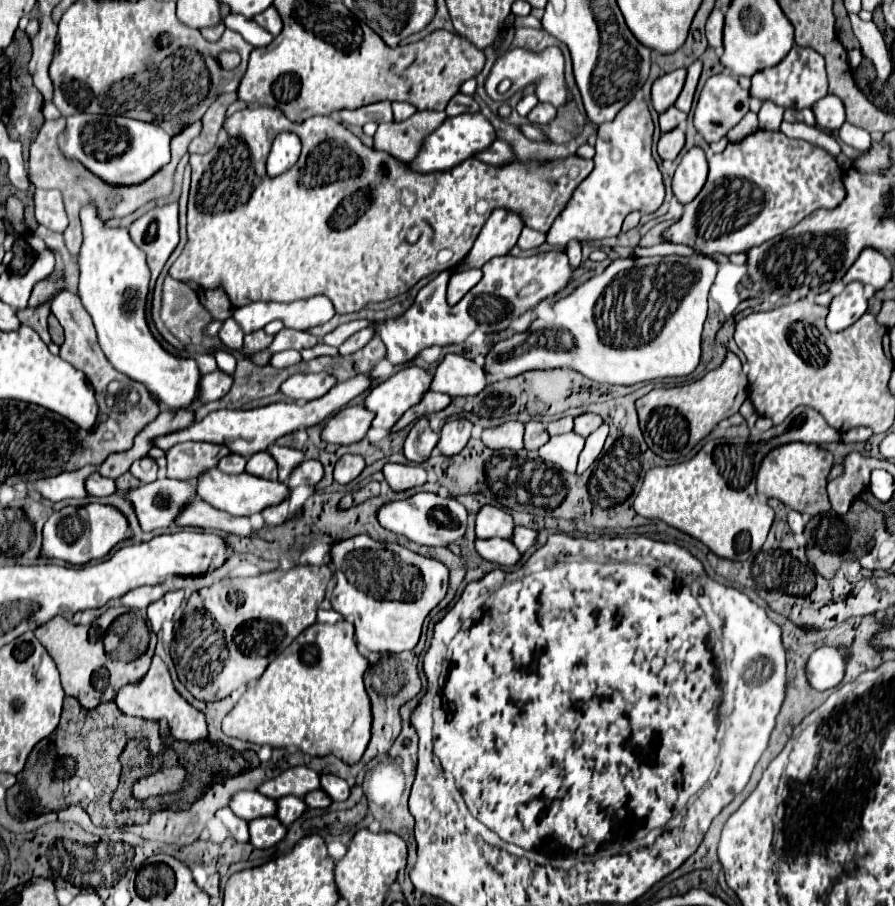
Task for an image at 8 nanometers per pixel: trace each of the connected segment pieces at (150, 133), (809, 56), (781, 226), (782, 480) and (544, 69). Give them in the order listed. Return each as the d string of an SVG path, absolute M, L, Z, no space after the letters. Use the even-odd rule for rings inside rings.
M72 114L66 118L66 128L58 136L58 148L64 158L76 158L86 166L92 174L96 174L102 182L110 186L130 186L148 180L156 174L164 164L170 162L170 136L154 124L124 118L124 116L104 116L104 114Z
M792 46L792 50L786 54L786 58L766 70L760 70L752 76L752 96L760 100L772 100L778 106L784 108L810 108L814 102L824 98L828 94L828 82L826 82L826 68L824 68L824 58L812 50L812 48L800 48Z
M756 130L748 134L748 138L728 144L724 152L708 158L708 180L704 188L692 202L684 206L682 218L672 224L664 236L674 244L688 244L696 252L704 252L708 256L714 252L726 256L746 252L752 246L760 246L774 236L784 234L818 208L836 208L846 196L842 176L844 172L836 164L836 158L824 148L804 140L792 140L782 132Z
M790 442L774 448L760 464L756 486L758 494L766 498L778 498L792 510L800 514L816 516L830 510L830 500L826 494L826 476L834 464L834 458L828 450L822 450L816 444L806 442Z
M548 46L544 48L542 52L534 52L534 50L528 50L528 48L512 48L512 50L504 50L490 74L486 76L486 82L484 82L484 88L486 88L486 94L492 98L492 100L508 100L512 94L516 94L518 90L526 88L528 84L534 84L536 86L535 94L538 96L538 100L544 103L550 103L556 108L564 106L566 100L568 100L568 94L566 94L566 83L564 77L564 56L559 48L554 46ZM504 78L510 78L512 80L512 86L508 92L500 94L498 92L498 84L504 80Z

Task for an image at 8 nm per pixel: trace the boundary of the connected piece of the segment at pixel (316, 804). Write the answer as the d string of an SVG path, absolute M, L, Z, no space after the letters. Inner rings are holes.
M318 788L318 790L310 792L310 794L306 794L304 802L308 804L308 808L328 808L332 800L328 798L328 794L324 794L324 790Z

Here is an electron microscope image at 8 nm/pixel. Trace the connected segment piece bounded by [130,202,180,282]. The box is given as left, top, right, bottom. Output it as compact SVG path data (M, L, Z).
M178 204L156 206L130 224L130 238L146 252L146 262L156 282L168 256L178 246Z

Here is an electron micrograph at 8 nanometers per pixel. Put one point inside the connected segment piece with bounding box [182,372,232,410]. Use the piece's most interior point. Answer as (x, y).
(214, 385)

